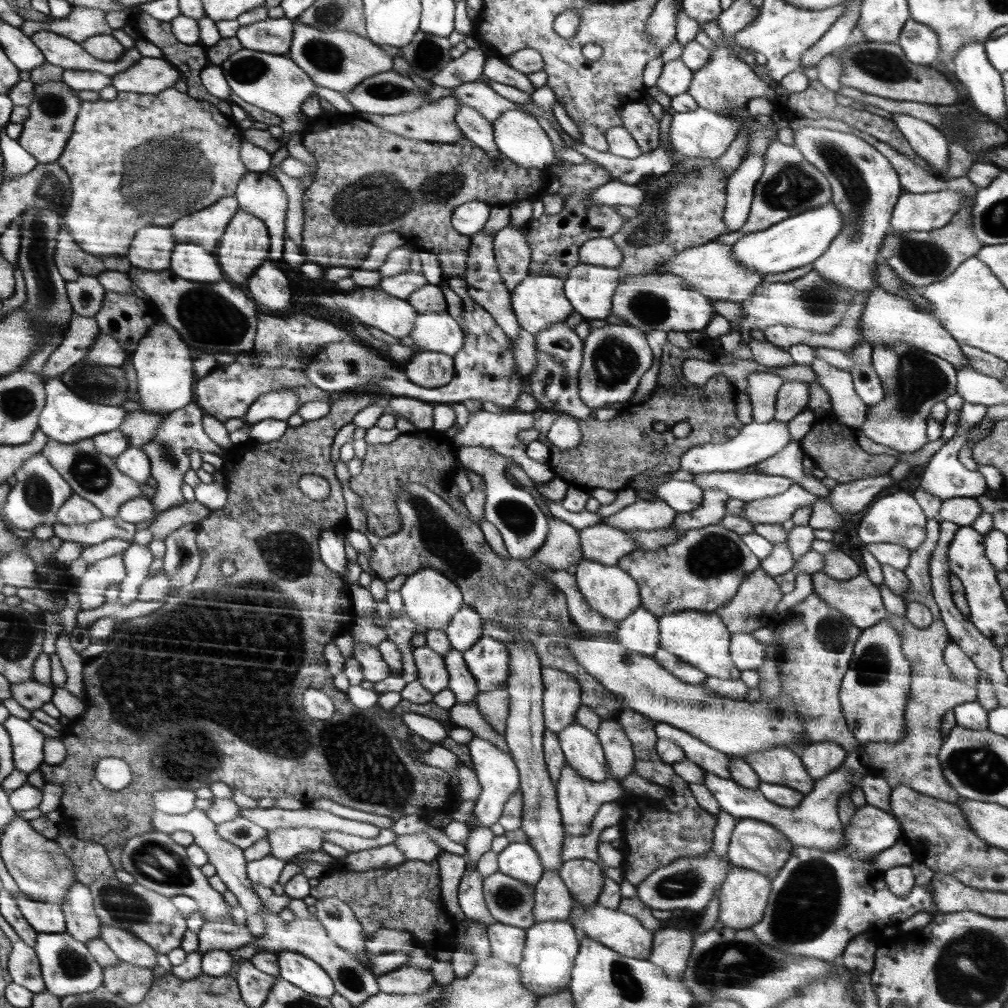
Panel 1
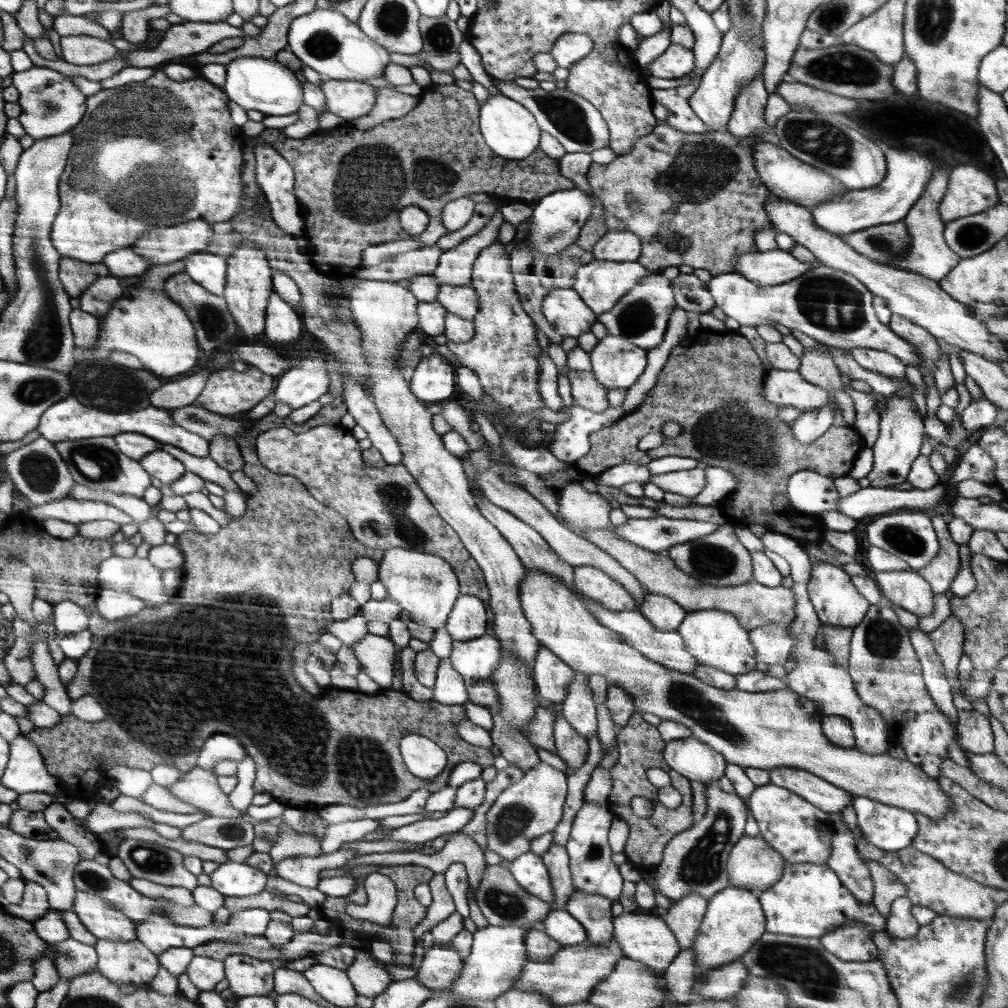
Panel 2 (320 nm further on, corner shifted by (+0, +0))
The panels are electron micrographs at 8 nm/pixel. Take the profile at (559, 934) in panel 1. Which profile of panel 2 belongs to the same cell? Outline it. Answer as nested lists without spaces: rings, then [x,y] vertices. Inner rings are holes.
[[[565,908],[551,910],[542,924],[541,929],[564,947],[584,943],[588,938],[585,925]]]

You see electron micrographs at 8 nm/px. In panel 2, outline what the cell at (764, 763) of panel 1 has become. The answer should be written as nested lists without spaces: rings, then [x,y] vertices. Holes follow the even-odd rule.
[[[784,766],[770,769],[770,772],[772,783],[805,797],[823,812],[840,813],[853,802],[854,796],[845,789],[830,784],[830,781],[806,769]]]

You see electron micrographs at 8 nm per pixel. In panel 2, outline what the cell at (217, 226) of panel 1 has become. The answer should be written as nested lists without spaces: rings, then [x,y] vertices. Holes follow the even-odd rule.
[[[196,219],[170,228],[158,228],[146,232],[146,236],[142,236],[132,248],[151,264],[170,264],[191,253],[204,251],[213,238],[211,225],[209,221]]]

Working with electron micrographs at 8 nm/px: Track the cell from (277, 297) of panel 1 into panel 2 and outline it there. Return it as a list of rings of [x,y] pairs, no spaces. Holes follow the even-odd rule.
[[[278,293],[271,295],[265,319],[265,333],[274,349],[283,350],[286,344],[300,337],[300,311],[292,308]]]

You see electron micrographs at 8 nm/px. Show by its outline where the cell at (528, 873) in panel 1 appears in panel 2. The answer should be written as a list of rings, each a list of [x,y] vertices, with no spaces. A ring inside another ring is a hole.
[[[531,851],[518,856],[518,859],[507,864],[506,868],[512,873],[516,883],[530,895],[536,896],[550,905],[554,903],[554,889],[544,858]]]

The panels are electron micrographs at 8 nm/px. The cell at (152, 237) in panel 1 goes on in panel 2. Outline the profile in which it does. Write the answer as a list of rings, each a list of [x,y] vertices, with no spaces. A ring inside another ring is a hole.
[[[130,248],[110,252],[101,262],[107,266],[108,274],[117,278],[141,276],[142,272],[145,273],[150,267],[156,266],[149,260],[140,258],[140,255],[137,252],[132,252]]]

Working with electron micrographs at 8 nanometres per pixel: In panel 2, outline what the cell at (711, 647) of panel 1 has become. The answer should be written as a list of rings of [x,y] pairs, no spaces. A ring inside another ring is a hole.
[[[718,609],[688,612],[677,631],[685,641],[690,654],[701,664],[718,668],[734,676],[756,669],[754,646],[748,637],[749,630],[742,628],[741,622],[733,613]]]

